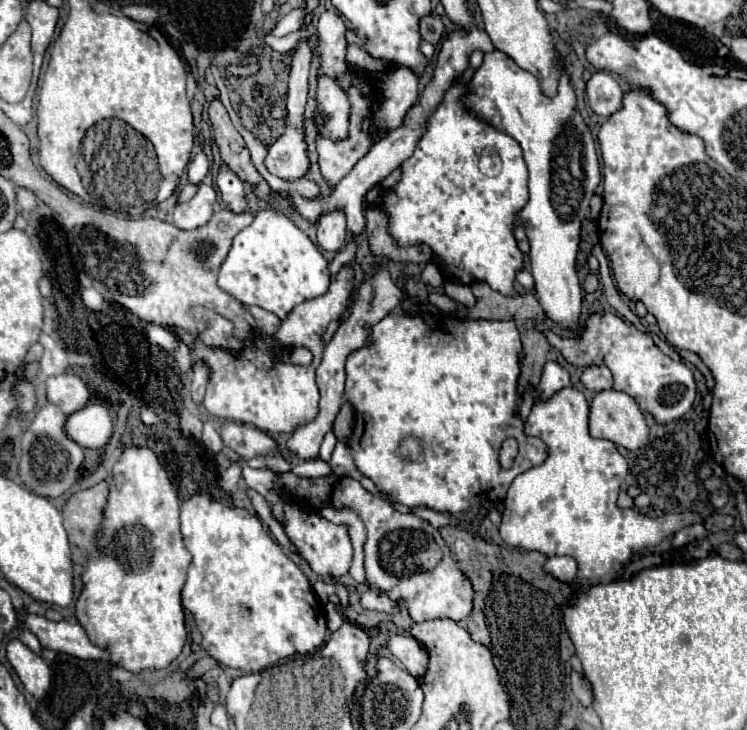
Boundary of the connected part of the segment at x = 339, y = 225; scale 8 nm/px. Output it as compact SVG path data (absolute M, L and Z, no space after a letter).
M342 212L322 216L318 222L318 244L328 252L338 252L346 242L346 218Z

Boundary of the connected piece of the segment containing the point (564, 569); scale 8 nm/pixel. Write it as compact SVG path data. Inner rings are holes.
M554 556L554 558L548 558L546 564L542 566L542 570L550 576L554 576L556 580L562 580L562 582L574 582L576 578L576 562L568 556Z

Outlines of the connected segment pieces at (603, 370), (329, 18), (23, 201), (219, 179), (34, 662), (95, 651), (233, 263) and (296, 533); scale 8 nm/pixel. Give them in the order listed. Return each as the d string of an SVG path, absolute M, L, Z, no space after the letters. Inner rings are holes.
M604 364L602 366L588 366L580 380L592 392L600 392L600 390L612 388L612 372Z
M324 10L324 12L320 14L320 18L318 18L318 42L312 40L312 44L316 44L318 54L320 54L320 60L322 60L320 70L318 70L320 74L328 74L330 78L336 78L338 74L342 74L342 72L348 70L348 64L346 64L346 60L344 60L344 56L346 56L344 22L342 22L342 18L340 18L336 12Z
M18 188L18 192L16 192L16 200L18 200L18 206L20 206L22 210L34 212L34 208L38 208L38 200L36 200L36 196L34 196L30 190L26 190L26 188Z
M222 162L220 172L216 176L216 186L222 194L224 204L234 212L246 212L248 204L244 198L244 182Z
M12 640L6 648L8 652L8 660L14 666L18 678L22 680L24 688L34 696L34 698L44 698L44 694L50 688L50 668L46 666L46 662L34 654L30 648L26 648L20 640Z
M30 612L26 616L26 622L28 624L24 626L40 640L44 648L50 648L60 654L76 656L80 660L102 660L104 658L104 650L90 644L84 628L78 622L74 624L68 620L50 622L44 616L36 616Z
M268 206L236 238L220 266L218 286L246 306L260 306L284 320L294 306L328 292L328 260L312 240L280 210Z
M292 498L284 500L284 512L286 512L284 530L290 536L290 540L298 546L300 556L310 564L312 572L316 572L318 576L328 574L332 578L340 578L348 574L352 564L352 542L346 526L336 526L324 520L318 512L310 512L308 508L298 506Z

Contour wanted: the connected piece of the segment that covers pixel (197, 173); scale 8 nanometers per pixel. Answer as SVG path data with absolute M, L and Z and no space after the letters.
M200 152L200 154L190 162L188 182L190 182L190 184L200 184L206 174L208 174L208 160L206 160L204 152Z

